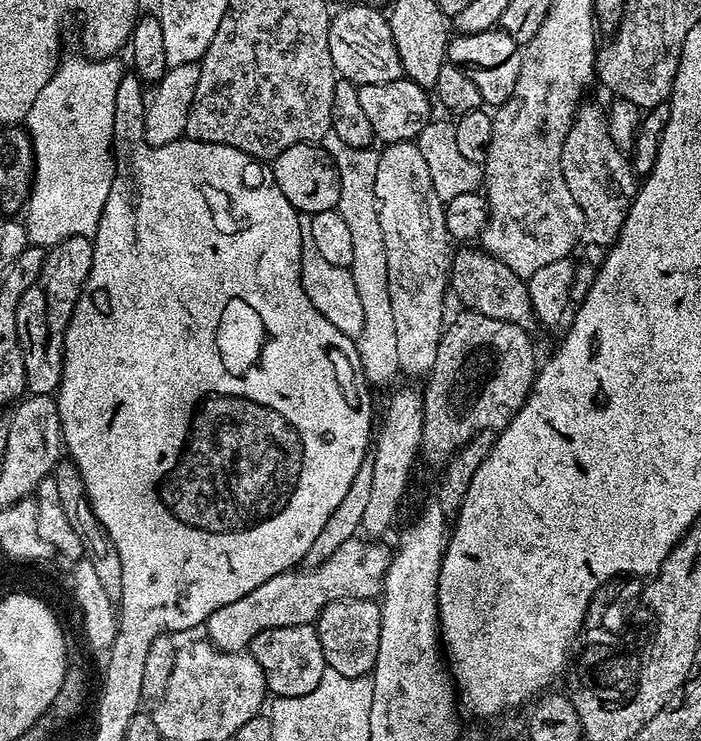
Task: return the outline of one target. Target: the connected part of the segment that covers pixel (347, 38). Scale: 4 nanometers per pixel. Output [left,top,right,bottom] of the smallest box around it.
[328,2,404,84]

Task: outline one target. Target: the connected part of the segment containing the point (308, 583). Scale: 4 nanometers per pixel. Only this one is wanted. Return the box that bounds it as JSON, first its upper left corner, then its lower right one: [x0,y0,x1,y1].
[206,538,389,652]

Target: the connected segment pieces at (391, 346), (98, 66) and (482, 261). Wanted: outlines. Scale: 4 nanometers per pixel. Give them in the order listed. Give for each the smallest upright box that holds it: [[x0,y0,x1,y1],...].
[[322,131,400,384],[22,58,122,250],[450,246,538,330]]

